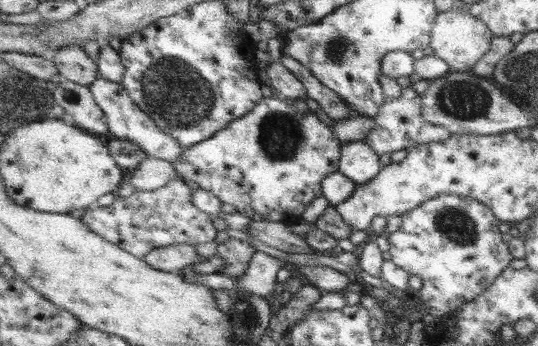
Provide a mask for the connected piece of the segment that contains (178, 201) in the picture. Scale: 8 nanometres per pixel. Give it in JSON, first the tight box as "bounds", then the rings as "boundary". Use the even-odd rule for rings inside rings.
{"bounds":[82,178,220,258],"boundary":[[[173,178],[169,184],[157,191],[137,189],[133,195],[121,196],[107,207],[92,207],[82,219],[94,233],[139,258],[147,258],[157,249],[171,245],[196,246],[215,242],[220,232],[215,229],[213,215],[195,204],[194,190],[183,178]]]}

